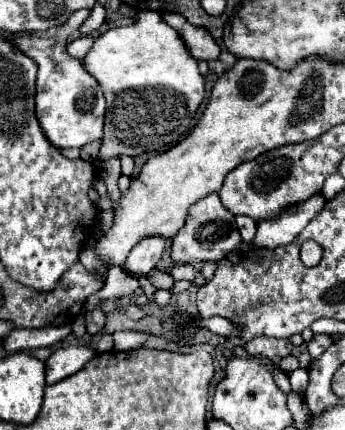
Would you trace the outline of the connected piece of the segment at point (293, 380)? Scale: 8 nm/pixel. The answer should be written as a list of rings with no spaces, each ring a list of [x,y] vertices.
[[[296,369],[292,373],[288,373],[290,385],[294,393],[304,393],[304,389],[308,387],[308,371],[306,369]]]

